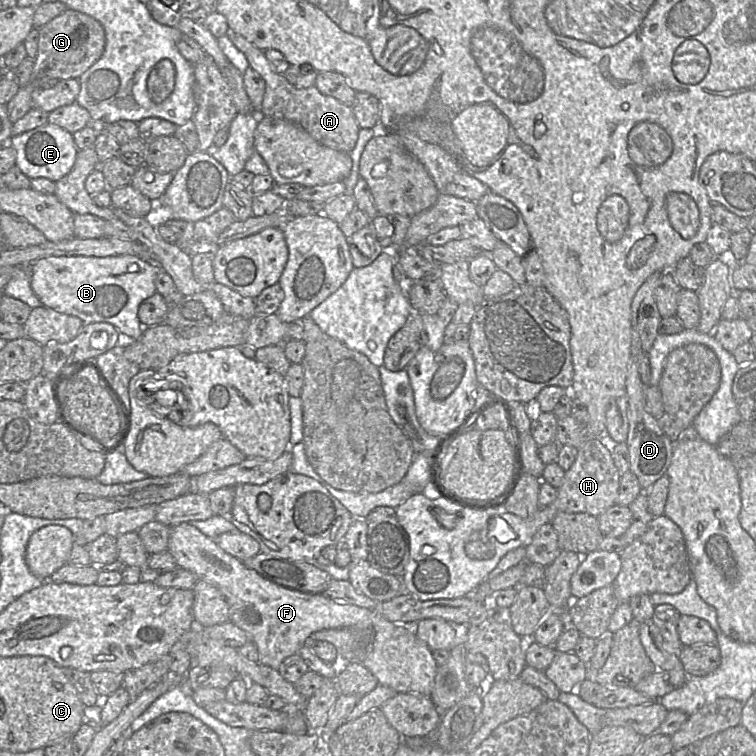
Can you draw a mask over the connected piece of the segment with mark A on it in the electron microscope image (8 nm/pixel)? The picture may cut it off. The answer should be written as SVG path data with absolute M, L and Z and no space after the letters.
M229 32L226 36L246 56L250 68L258 72L266 83L261 108L262 115L293 122L309 133L318 143L332 149L347 153L354 149L360 127L349 106L332 96L322 94L315 86L296 88L283 74L274 71L264 52L254 44L234 32Z

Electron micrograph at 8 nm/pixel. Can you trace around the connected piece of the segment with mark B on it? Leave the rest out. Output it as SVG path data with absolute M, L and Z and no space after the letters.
M49 256L30 264L31 288L43 304L57 312L80 318L84 323L104 322L112 324L120 333L137 339L144 325L138 318L140 304L156 293L155 278L160 267L153 261L144 261L138 256Z

